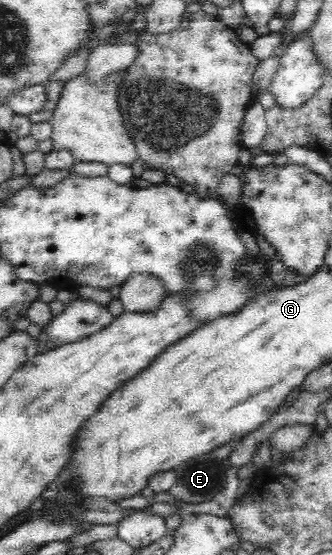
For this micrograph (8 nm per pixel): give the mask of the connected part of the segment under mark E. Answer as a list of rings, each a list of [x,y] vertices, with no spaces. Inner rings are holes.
[[[206,453],[194,456],[172,471],[177,482],[167,491],[175,500],[197,504],[212,500],[227,481],[227,462]]]

